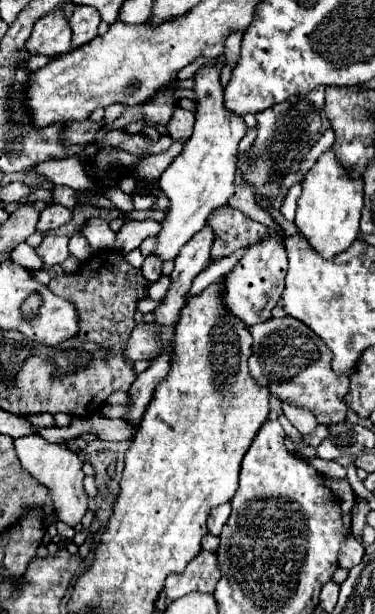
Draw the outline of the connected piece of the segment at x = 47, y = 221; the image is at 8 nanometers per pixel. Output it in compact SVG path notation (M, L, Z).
M50 204L48 208L42 210L40 222L38 222L38 232L48 232L64 226L72 218L72 210L64 208L62 204Z

